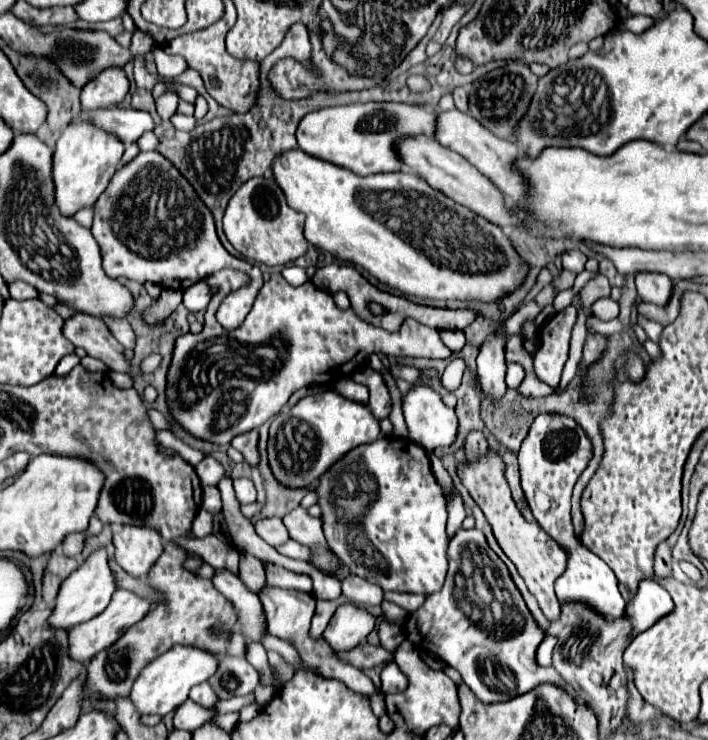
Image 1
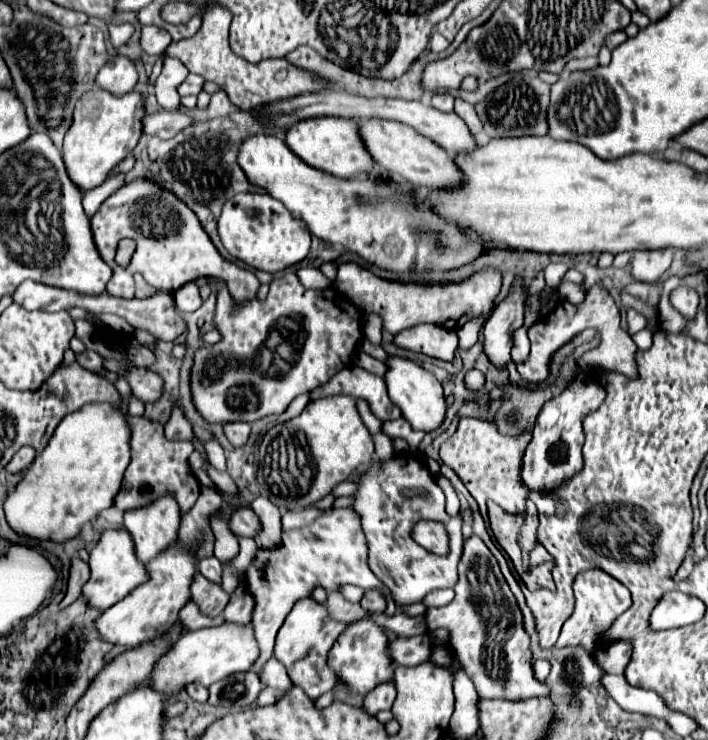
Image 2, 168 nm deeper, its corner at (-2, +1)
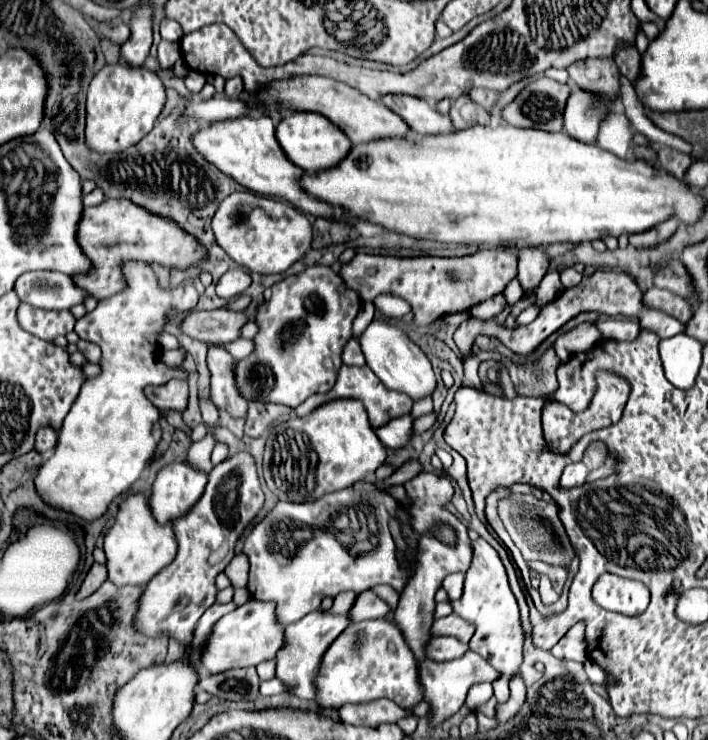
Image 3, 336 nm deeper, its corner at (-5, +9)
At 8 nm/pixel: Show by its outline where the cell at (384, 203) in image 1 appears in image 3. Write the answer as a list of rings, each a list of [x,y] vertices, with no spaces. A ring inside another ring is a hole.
[[[241,115],[239,119],[225,119],[211,123],[205,129],[199,129],[195,135],[191,135],[191,145],[207,163],[215,165],[221,173],[231,177],[247,191],[257,195],[281,197],[293,203],[295,207],[299,207],[307,215],[333,219],[335,217],[333,207],[323,207],[323,203],[315,203],[315,199],[307,199],[307,195],[303,195],[303,191],[295,187],[295,179],[303,175],[303,169],[295,167],[287,157],[283,157],[283,151],[273,133],[275,133],[275,125],[269,117]]]

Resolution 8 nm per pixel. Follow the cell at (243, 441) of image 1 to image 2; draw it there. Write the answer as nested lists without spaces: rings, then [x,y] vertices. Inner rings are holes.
[[[228,423],[224,425],[224,433],[234,447],[242,447],[246,445],[250,437],[250,425],[248,423]]]

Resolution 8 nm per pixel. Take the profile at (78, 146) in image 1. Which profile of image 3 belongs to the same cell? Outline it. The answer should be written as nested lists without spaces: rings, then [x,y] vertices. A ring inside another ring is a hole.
[[[121,63],[105,65],[91,81],[89,93],[87,93],[87,129],[85,129],[87,145],[99,153],[119,153],[135,145],[139,139],[143,139],[153,129],[155,119],[165,107],[165,97],[167,97],[165,87],[153,71],[139,69],[139,67],[127,67]]]

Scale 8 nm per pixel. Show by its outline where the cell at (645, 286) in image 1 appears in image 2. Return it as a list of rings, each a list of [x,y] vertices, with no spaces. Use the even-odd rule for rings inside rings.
[[[636,251],[632,257],[632,275],[640,283],[658,283],[672,263],[672,251]]]

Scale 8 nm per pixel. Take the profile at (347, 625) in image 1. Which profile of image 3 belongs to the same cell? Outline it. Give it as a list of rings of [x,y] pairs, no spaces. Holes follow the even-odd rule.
[[[385,617],[351,623],[347,631],[331,643],[315,677],[315,691],[315,703],[321,709],[339,709],[347,703],[367,703],[381,697],[395,701],[403,709],[411,709],[423,701],[417,661],[399,627]]]

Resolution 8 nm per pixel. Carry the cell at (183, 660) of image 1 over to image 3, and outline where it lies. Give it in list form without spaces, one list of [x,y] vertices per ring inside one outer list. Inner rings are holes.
[[[249,599],[245,605],[237,607],[219,623],[215,623],[207,647],[201,651],[201,665],[209,673],[221,673],[235,667],[251,667],[261,661],[275,659],[277,651],[285,647],[285,629],[279,625],[273,601]]]

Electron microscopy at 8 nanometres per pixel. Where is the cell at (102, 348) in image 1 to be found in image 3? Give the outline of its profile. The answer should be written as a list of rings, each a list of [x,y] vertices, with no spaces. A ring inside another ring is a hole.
[[[179,379],[167,383],[163,387],[149,387],[147,397],[161,409],[161,411],[179,411],[183,413],[189,403],[189,387]]]

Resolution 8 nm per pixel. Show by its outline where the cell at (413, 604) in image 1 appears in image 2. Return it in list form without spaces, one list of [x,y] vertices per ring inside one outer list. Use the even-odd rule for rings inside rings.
[[[438,589],[438,591],[428,593],[428,595],[422,599],[422,603],[424,603],[426,607],[442,607],[442,605],[446,605],[446,603],[452,601],[452,595],[454,595],[452,589]]]

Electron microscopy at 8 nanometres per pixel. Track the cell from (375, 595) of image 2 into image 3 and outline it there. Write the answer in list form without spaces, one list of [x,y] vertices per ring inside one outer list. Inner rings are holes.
[[[363,591],[357,595],[355,605],[349,609],[349,619],[353,623],[365,621],[365,619],[377,619],[377,617],[385,617],[389,613],[389,605],[379,599],[373,591]]]

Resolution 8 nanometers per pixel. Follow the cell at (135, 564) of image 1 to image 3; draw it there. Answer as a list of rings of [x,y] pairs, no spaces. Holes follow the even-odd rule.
[[[169,463],[165,465],[151,489],[151,509],[159,523],[179,519],[185,515],[197,499],[203,495],[207,485],[207,475],[189,463]]]

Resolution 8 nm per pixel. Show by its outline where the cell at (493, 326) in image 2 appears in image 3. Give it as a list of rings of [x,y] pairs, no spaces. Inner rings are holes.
[[[521,247],[519,249],[519,275],[523,289],[535,289],[545,273],[549,271],[551,257],[541,247]]]

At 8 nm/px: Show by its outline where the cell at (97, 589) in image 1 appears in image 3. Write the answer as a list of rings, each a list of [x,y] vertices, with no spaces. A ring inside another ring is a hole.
[[[151,491],[129,493],[117,513],[115,525],[105,535],[105,555],[109,579],[119,585],[147,585],[163,567],[167,567],[177,555],[177,539],[173,533],[173,521],[161,525],[151,515],[149,507]]]

